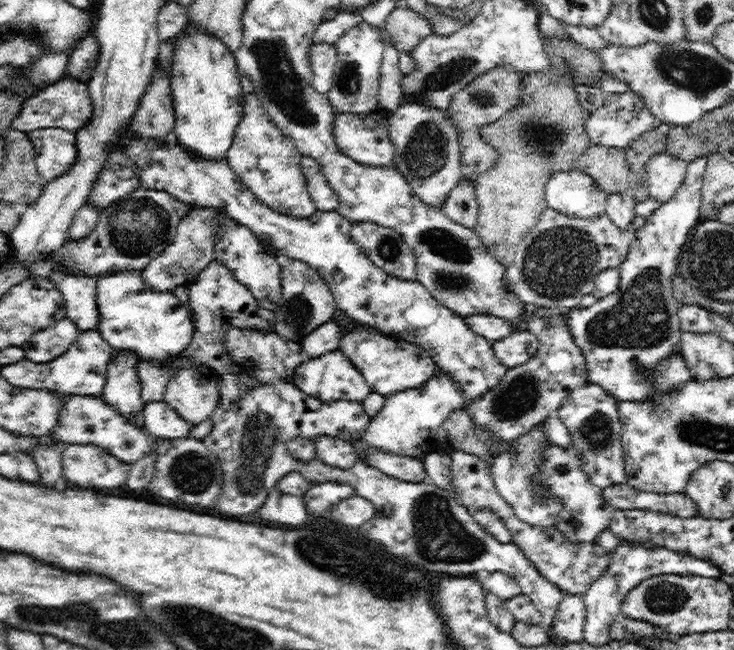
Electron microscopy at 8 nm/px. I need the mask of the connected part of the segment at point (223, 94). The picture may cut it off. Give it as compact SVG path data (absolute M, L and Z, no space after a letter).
M190 21L175 38L172 66L170 66L171 91L175 106L175 129L171 138L184 148L195 150L203 158L226 160L236 127L242 120L243 85L239 78L235 55L219 38L204 27Z

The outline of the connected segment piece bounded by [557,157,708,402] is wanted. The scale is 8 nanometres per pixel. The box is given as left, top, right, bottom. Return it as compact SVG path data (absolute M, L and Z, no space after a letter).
M701 157L688 163L686 178L673 198L663 203L656 210L642 230L638 232L636 242L630 246L630 254L624 260L620 270L619 292L611 296L600 297L595 305L587 308L579 307L557 311L564 313L570 321L570 334L583 351L587 363L587 380L590 383L604 387L619 402L640 402L651 394L651 384L643 378L643 370L660 359L667 357L681 343L682 329L678 306L680 305L673 295L674 276L677 274L679 254L683 244L687 241L693 228L702 221L700 215L701 199L703 194L703 176L706 171L708 158Z

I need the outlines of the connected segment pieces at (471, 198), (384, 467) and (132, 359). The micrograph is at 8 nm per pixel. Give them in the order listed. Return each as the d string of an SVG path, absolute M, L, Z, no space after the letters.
M463 178L448 194L447 202L441 212L450 220L473 229L478 222L478 199L476 199L474 182Z
M372 450L366 456L366 460L363 460L363 458L360 458L360 460L368 466L382 470L384 474L391 475L392 478L406 482L423 482L423 478L427 473L421 458L405 457Z
M118 349L107 366L107 384L100 397L118 407L120 415L132 421L143 409L139 381L140 357L133 350Z

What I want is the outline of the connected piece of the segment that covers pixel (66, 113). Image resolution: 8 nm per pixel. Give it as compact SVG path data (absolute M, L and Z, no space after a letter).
M66 75L60 77L54 84L48 85L44 90L40 90L38 94L28 97L22 103L19 113L12 119L10 127L28 134L44 128L58 128L79 133L89 124L93 112L94 106L87 83Z

